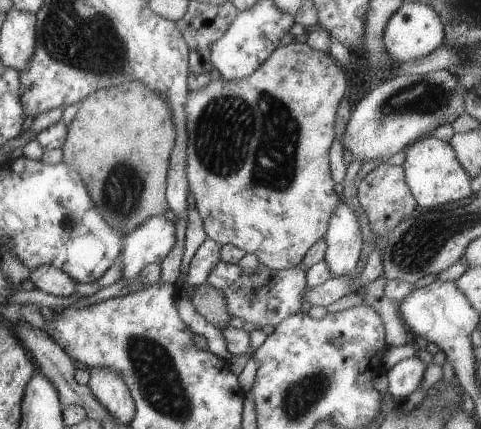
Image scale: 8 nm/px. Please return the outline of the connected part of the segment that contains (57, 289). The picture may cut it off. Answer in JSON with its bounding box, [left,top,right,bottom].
[28,266,76,297]

